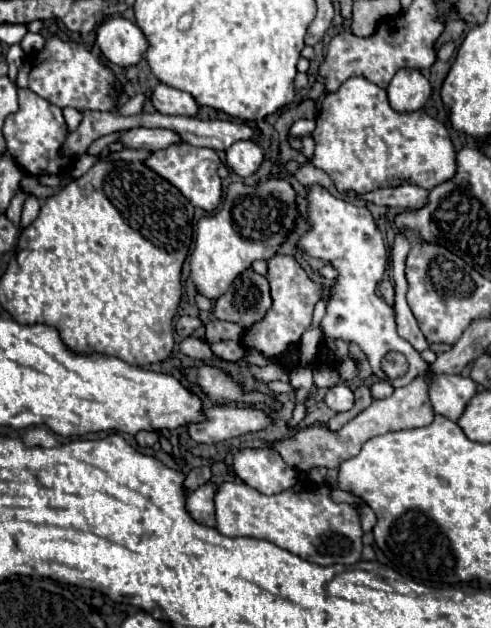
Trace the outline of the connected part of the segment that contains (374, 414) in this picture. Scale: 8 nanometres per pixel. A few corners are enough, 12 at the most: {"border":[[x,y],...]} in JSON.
{"border":[[427,380],[373,400],[337,432],[297,428],[271,448],[299,472],[339,468],[365,440],[435,418]]}

